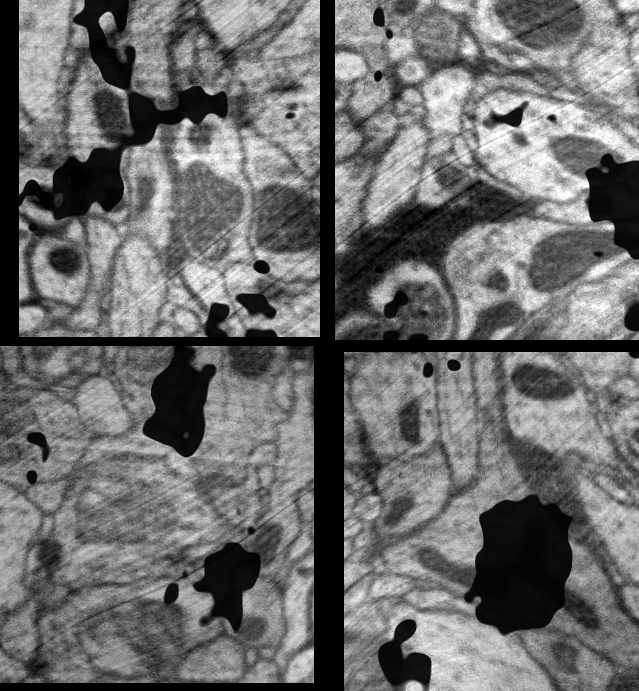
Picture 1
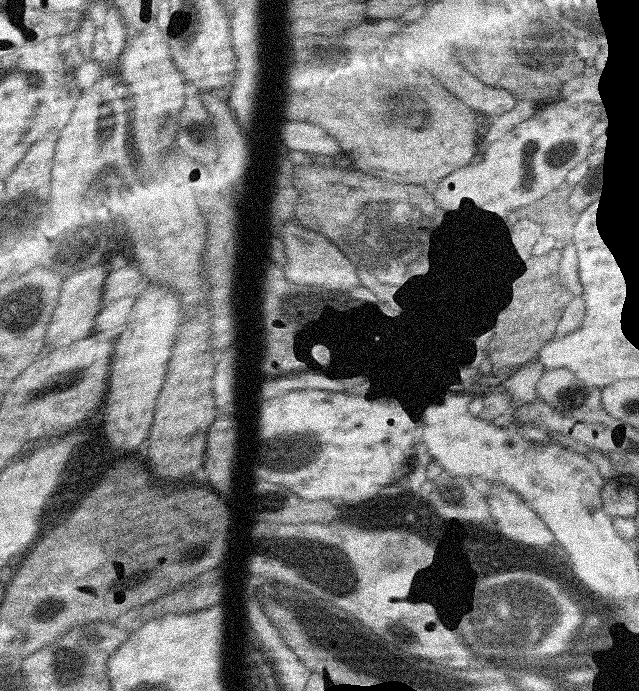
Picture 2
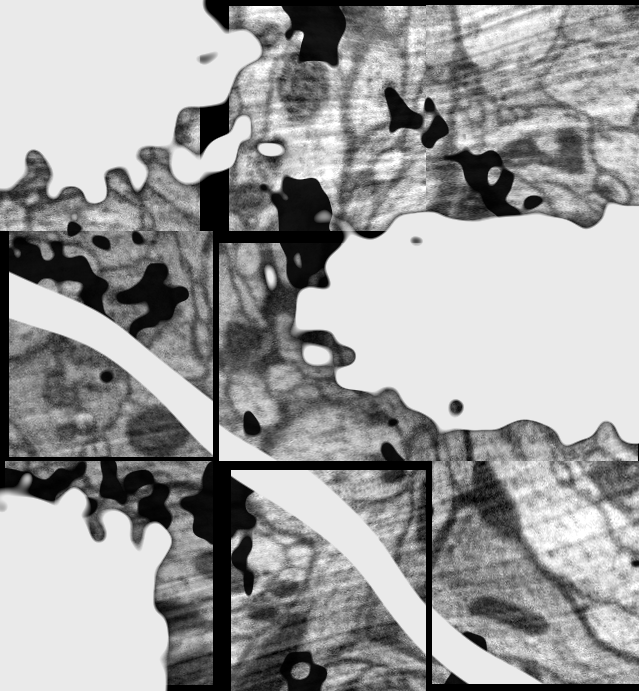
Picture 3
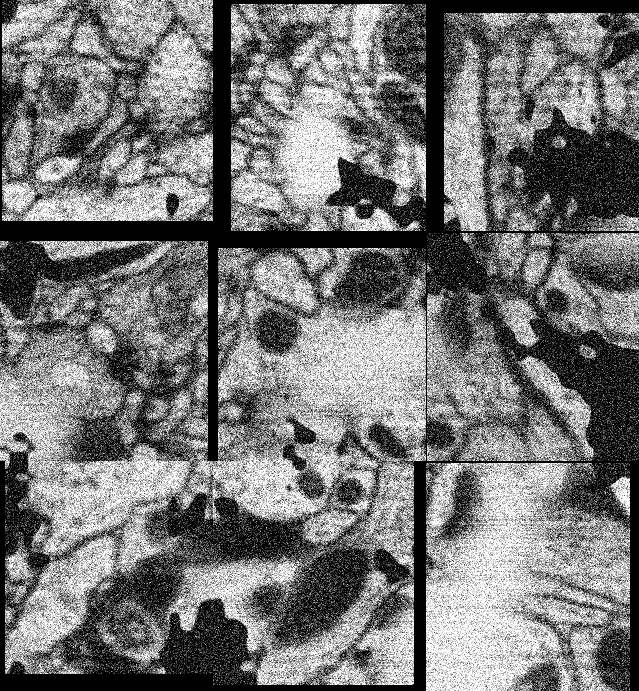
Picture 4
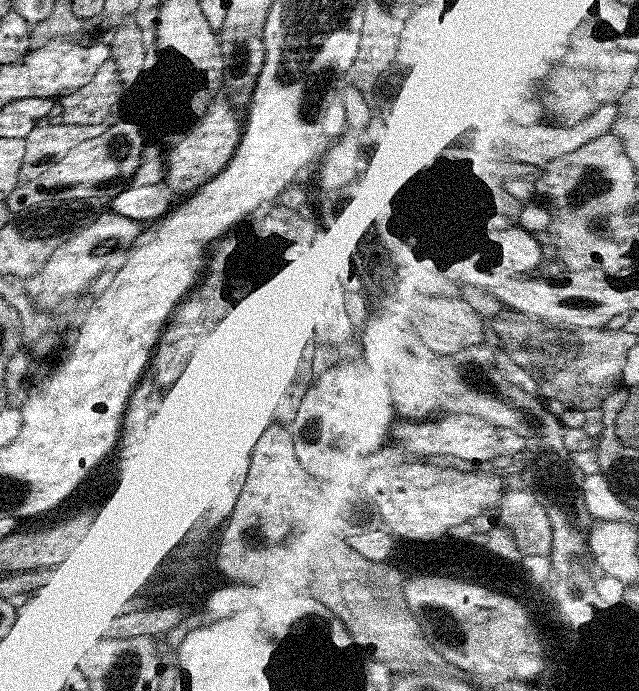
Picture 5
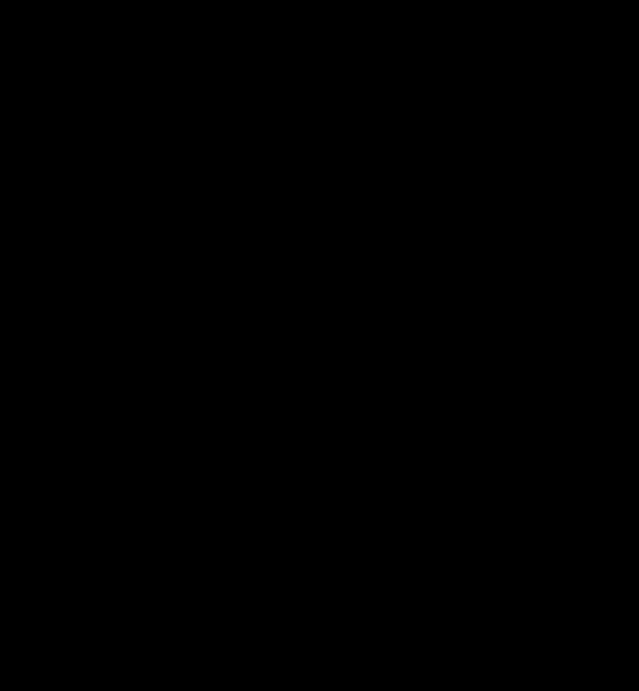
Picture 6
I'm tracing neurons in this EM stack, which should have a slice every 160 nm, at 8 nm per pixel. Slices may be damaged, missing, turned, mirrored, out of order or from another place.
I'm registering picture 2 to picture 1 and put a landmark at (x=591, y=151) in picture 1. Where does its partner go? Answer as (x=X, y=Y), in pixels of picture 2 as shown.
(x=285, y=440)

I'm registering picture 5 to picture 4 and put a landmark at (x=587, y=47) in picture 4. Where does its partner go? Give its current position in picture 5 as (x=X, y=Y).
(x=178, y=14)

